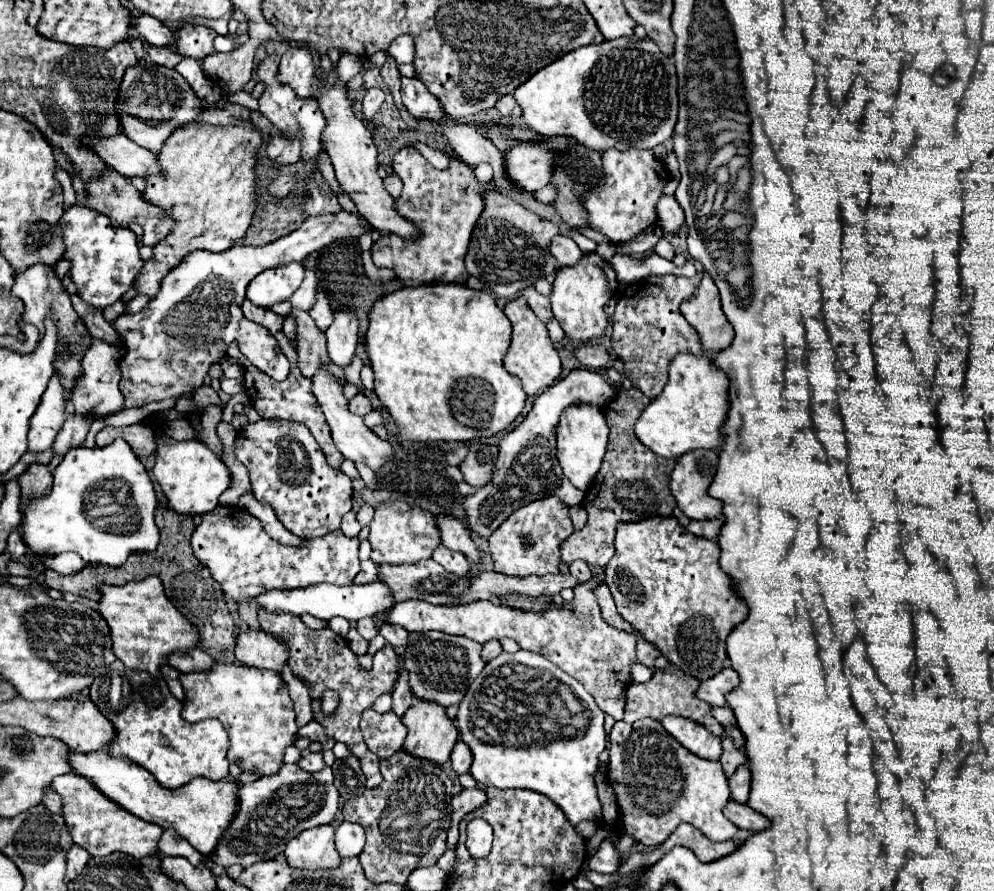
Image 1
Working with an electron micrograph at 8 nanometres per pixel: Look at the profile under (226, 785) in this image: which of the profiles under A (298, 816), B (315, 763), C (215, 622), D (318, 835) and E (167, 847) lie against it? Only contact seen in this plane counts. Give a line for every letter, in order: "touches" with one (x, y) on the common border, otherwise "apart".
A: touches (230, 824)
B: apart
C: apart
D: apart
E: touches (187, 840)

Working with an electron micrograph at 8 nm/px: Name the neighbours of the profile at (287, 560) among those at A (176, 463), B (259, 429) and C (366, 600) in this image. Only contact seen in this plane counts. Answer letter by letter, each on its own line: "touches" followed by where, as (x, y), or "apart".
A: touches (208, 511)
B: touches (323, 535)
C: touches (302, 587)

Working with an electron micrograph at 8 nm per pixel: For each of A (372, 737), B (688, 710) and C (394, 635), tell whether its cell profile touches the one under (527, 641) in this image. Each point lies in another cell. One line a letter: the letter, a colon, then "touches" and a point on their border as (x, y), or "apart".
A: apart
B: touches (625, 700)
C: touches (398, 625)

